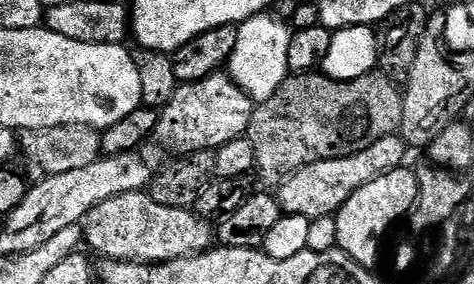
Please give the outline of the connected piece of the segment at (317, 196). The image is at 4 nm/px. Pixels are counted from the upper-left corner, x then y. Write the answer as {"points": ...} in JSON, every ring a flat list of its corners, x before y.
{"points":[[394,134,382,137,382,141,374,141,370,149,362,149,353,155,341,159,314,161,300,167,281,182,284,183,280,191,278,190,281,212,286,215,301,215,310,220,327,215,335,216,343,203,354,193,358,193,358,189,362,189,362,185,370,185,370,181,405,166,407,159,404,158,408,154,408,144,399,134]]}

